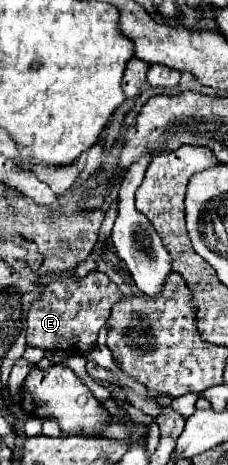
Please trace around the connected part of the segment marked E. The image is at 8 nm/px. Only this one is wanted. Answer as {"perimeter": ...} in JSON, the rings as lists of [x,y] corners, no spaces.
{"perimeter":[[[93,271],[81,281],[75,281],[65,273],[41,289],[41,299],[33,303],[27,315],[27,345],[41,347],[45,351],[61,349],[73,355],[83,355],[95,347],[97,333],[109,319],[111,305],[123,297],[119,287],[101,271]]]}

